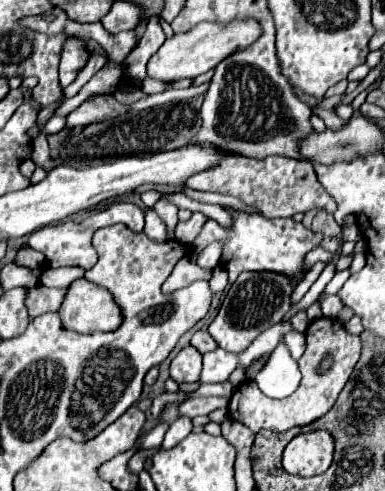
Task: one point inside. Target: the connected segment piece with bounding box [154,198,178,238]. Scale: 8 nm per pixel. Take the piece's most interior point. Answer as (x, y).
(166, 210)

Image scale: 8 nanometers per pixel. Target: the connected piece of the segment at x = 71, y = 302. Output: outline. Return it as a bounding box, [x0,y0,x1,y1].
[58,278,122,332]

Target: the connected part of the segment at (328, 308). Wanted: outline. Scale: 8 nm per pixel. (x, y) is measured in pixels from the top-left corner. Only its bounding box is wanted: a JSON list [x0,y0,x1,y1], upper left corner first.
[318,294,342,318]

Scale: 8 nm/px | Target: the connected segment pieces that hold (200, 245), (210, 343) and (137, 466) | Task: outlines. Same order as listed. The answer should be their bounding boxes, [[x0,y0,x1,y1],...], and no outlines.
[[192,212,322,286],[192,330,218,354],[128,449,158,474]]

